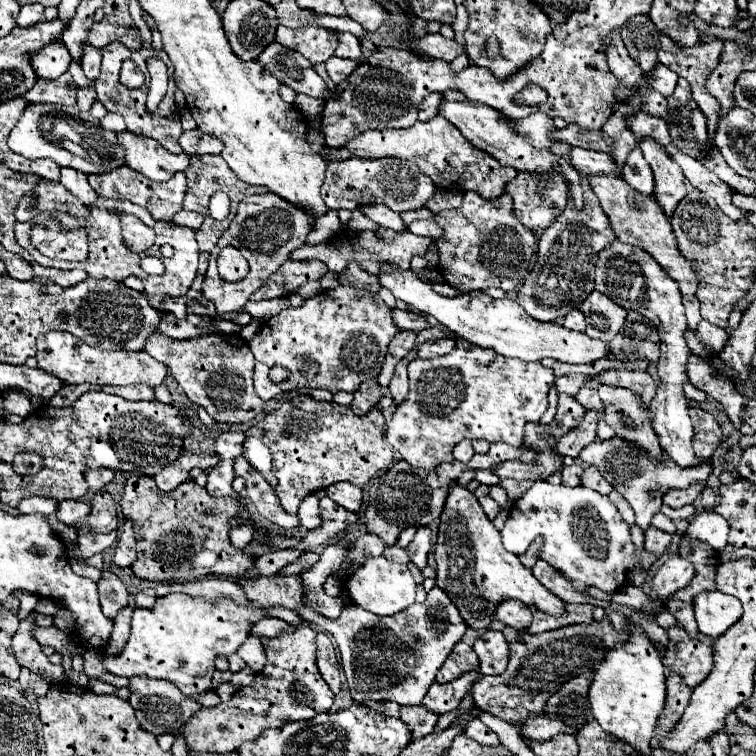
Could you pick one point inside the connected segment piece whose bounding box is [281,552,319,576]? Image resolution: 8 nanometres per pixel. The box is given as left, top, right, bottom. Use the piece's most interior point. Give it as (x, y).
(307, 559)

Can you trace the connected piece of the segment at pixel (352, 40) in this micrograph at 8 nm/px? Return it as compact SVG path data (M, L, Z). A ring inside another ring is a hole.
M337 32L337 36L339 36L339 46L335 50L335 56L361 60L361 42L359 42L359 38L349 34L349 32Z

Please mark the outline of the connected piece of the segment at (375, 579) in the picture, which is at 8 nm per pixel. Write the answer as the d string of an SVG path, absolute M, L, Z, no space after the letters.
M365 556L363 564L353 572L353 576L347 576L343 584L353 604L379 616L391 616L411 606L415 602L415 590L417 590L417 582L413 580L409 566L389 562L385 556L377 556L377 558Z

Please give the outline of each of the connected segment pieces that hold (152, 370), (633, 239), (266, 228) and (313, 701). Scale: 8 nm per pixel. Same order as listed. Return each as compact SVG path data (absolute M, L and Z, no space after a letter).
M47 332L43 336L37 336L37 360L41 370L57 376L59 380L63 380L63 384L81 384L81 382L117 384L117 386L151 384L151 388L155 388L161 386L167 376L167 368L155 358L147 356L145 350L141 352L99 350L91 348L77 336L71 336L71 332Z
M591 176L591 186L593 186L593 192L599 196L601 206L611 220L615 236L625 244L641 246L643 250L647 250L665 268L665 272L679 282L681 294L683 294L683 304L685 304L685 310L687 310L687 324L689 324L689 330L695 332L697 324L701 322L699 300L695 296L695 290L699 286L699 274L695 270L695 260L687 260L679 252L673 228L671 228L667 216L663 216L663 210L659 208L659 204L655 204L655 200L635 192L623 180L613 180L613 178L607 178L607 176Z
M273 192L261 194L261 196L247 196L243 204L239 204L237 216L231 222L229 230L221 236L219 244L221 246L237 246L243 256L247 258L251 272L245 280L229 284L229 282L219 282L207 276L205 282L209 284L203 288L203 296L211 300L217 308L217 314L227 314L241 310L241 306L249 300L249 296L261 288L263 280L267 280L283 262L289 260L289 254L305 244L307 234L313 230L315 220L311 220L311 212L303 212L301 208L295 208L295 204L283 200L281 196L275 196Z
M301 624L293 634L263 638L267 654L265 668L255 676L251 686L239 688L229 702L221 702L215 708L201 708L199 712L195 712L189 722L179 730L187 738L187 746L195 752L233 752L239 748L239 744L255 740L255 736L259 736L267 728L279 728L285 722L293 720L311 720L317 714L329 712L329 708L333 706L333 692L331 688L327 688L327 682L319 676L319 670L315 668L315 636L317 630L313 626Z

